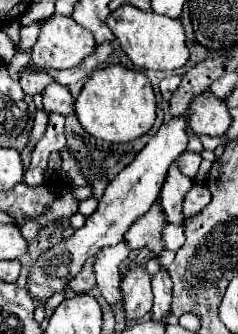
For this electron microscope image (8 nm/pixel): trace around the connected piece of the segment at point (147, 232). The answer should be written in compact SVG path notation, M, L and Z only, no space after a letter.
M155 202L147 214L143 214L133 222L133 226L125 234L125 240L131 248L149 250L151 258L159 262L161 252L165 250L165 242L161 238L165 226L167 226L165 212L163 208L159 208L159 202Z

